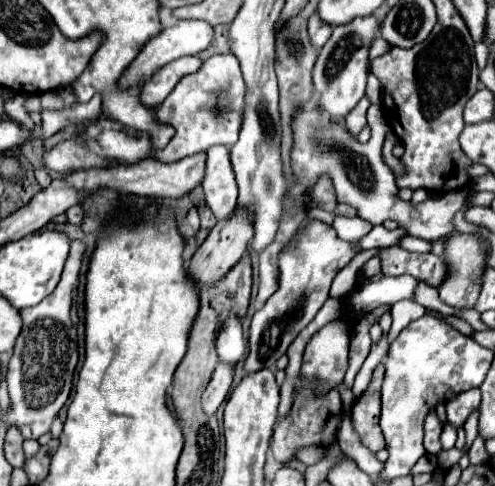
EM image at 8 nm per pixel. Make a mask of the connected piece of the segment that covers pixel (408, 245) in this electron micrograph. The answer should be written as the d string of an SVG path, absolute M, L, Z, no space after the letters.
M415 236L403 238L403 242L399 242L399 246L403 246L405 250L411 250L411 252L429 252L431 250L431 242L415 238Z

